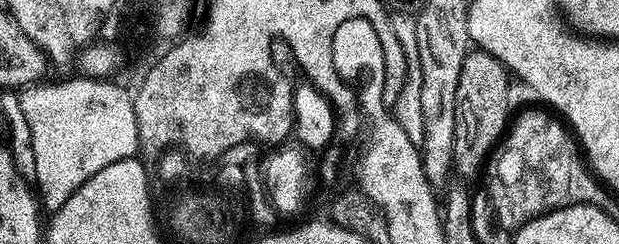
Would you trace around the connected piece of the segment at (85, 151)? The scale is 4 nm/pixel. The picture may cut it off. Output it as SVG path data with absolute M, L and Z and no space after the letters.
M78 77L57 85L45 84L46 81L40 80L22 87L18 93L21 112L25 114L33 137L33 178L36 178L34 181L42 207L49 212L59 210L85 181L102 168L116 163L119 159L134 157L138 153L135 149L135 120L129 106L133 97L130 89L113 84L114 81L111 80Z

